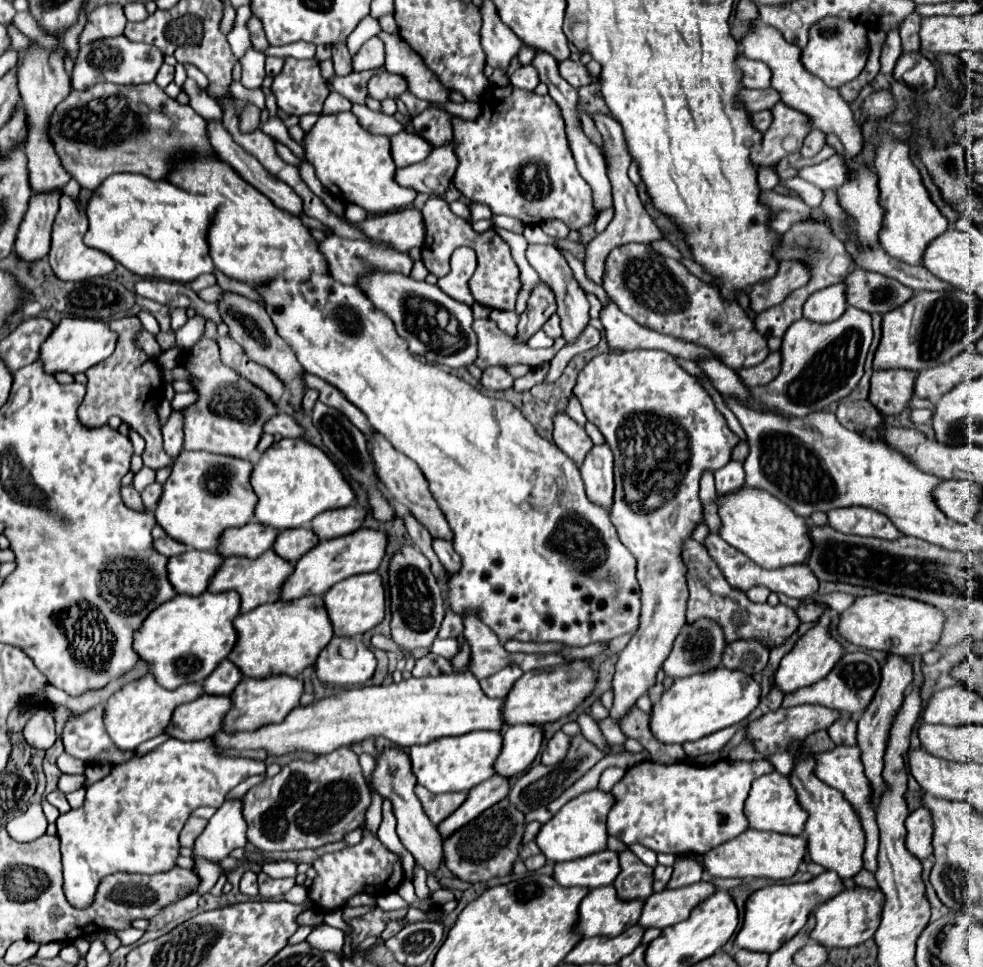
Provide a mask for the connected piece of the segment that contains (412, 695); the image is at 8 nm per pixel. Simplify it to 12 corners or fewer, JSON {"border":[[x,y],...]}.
{"border":[[472,672],[364,686],[298,706],[234,750],[328,754],[504,730]]}

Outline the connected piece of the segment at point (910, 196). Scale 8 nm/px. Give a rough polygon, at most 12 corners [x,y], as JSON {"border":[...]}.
{"border":[[888,134],[872,140],[880,206],[879,245],[922,264],[948,230],[910,148]]}

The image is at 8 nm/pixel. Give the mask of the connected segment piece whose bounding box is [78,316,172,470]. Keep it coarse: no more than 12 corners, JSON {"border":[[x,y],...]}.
{"border":[[110,322],[110,358],[86,370],[78,420],[118,416],[144,440],[144,466],[172,464],[162,448],[162,368],[138,348],[142,322]]}

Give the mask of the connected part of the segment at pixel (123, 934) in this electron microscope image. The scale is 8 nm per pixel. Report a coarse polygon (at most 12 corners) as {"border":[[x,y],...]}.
{"border":[[132,927],[122,931],[106,929],[116,934],[122,945],[139,940],[144,931]]}

